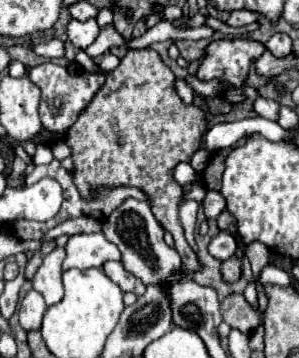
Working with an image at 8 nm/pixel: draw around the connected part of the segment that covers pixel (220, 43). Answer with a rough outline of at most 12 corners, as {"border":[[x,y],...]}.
{"border":[[251,38],[205,48],[197,78],[219,80],[229,104],[245,100],[249,66],[265,52]]}

